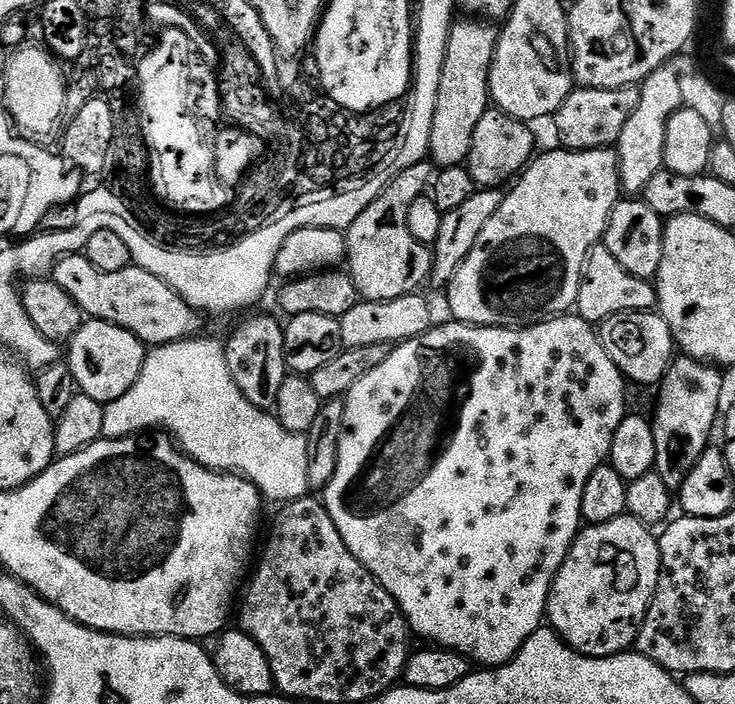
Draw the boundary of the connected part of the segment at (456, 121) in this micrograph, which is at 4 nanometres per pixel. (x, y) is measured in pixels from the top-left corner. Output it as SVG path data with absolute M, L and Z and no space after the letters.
M457 19L450 30L442 78L438 82L438 102L434 106L434 126L430 130L428 155L437 169L458 168L467 161L474 126L490 107L488 75L496 53L498 32L487 19Z

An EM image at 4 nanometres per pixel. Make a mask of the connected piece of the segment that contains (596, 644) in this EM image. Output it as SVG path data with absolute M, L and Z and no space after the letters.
M630 515L585 527L552 579L547 623L583 656L616 656L629 651L660 577L660 541L653 529Z

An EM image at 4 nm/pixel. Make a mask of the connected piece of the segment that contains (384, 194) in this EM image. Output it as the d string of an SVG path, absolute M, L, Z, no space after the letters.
M428 162L402 170L347 228L346 271L364 300L402 298L420 290L424 280L426 284L429 279L432 273L432 252L410 234L406 214L410 214L413 202L425 195L433 171L433 165Z

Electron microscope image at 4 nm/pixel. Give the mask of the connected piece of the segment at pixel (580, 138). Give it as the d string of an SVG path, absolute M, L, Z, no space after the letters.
M573 87L572 93L562 102L556 112L554 123L556 132L565 149L569 152L612 148L616 139L622 134L622 126L630 122L630 114L640 101L639 87L631 88L581 88Z

